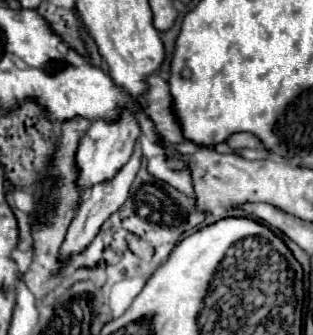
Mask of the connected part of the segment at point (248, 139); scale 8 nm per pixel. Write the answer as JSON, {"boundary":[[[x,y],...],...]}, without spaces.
{"boundary":[[[234,134],[230,140],[228,140],[228,144],[232,146],[232,148],[256,148],[258,146],[258,140],[252,136],[252,134]]]}

